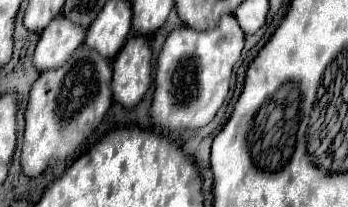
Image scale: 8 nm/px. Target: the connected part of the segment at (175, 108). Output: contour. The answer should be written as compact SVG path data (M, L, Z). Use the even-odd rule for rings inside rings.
M222 16L222 22L214 30L198 32L182 26L168 34L158 54L154 96L150 106L150 118L160 132L178 132L184 128L196 130L212 122L218 108L224 104L230 90L232 68L240 58L244 46L244 32L234 16Z

